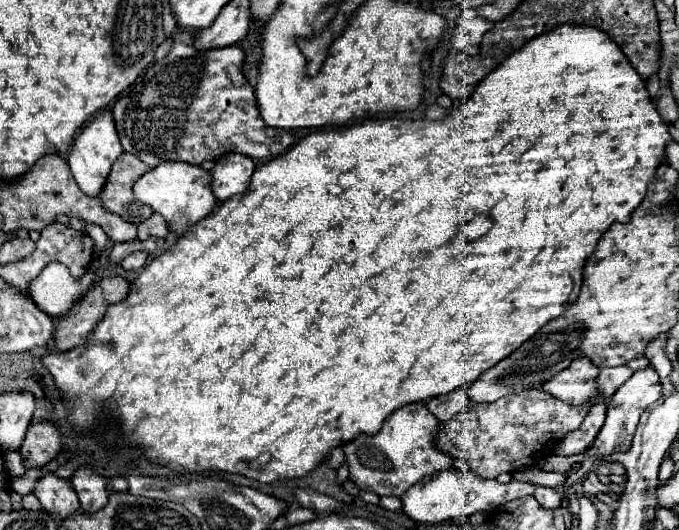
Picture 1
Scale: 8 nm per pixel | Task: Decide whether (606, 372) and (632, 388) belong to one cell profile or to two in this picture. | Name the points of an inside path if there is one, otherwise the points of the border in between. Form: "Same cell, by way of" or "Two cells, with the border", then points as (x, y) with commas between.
Two cells, with the border (607, 401), (627, 379), (633, 376), (635, 371)

